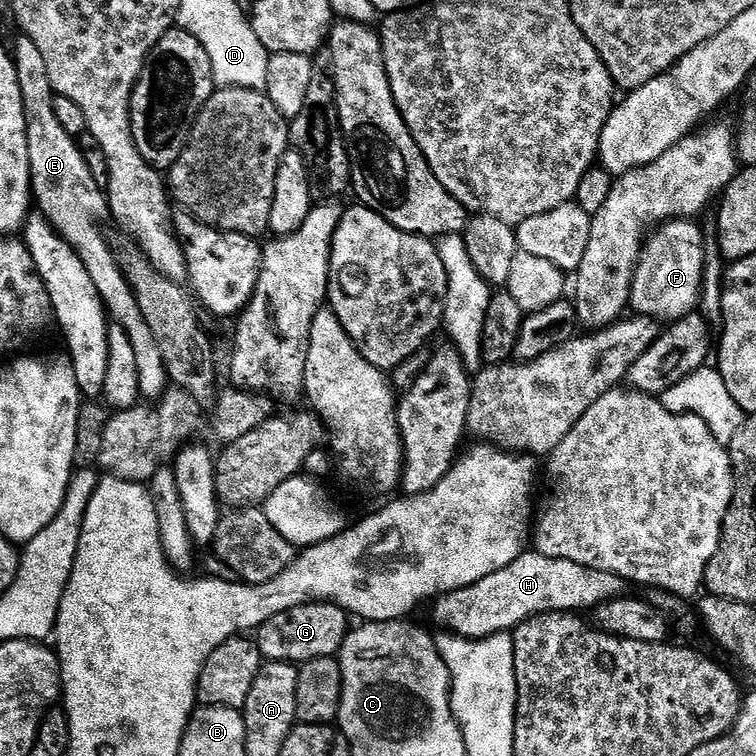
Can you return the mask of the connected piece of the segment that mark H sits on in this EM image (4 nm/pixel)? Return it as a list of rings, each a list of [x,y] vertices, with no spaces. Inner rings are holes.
[[[525,550],[522,555],[518,558],[514,558],[514,562],[510,562],[510,566],[502,566],[502,570],[494,570],[494,574],[486,574],[486,578],[482,578],[478,582],[474,582],[470,586],[465,588],[459,588],[453,592],[446,592],[437,597],[435,597],[434,605],[436,604],[436,609],[433,610],[432,616],[441,624],[441,629],[447,630],[449,633],[455,634],[457,636],[465,636],[468,640],[481,640],[487,636],[493,636],[499,632],[511,633],[520,624],[526,623],[528,620],[532,619],[533,616],[540,616],[546,612],[584,612],[586,608],[589,610],[595,609],[597,605],[603,604],[616,597],[621,597],[624,593],[624,587],[626,587],[626,581],[624,578],[620,577],[614,572],[602,570],[602,569],[592,569],[591,567],[582,566],[578,562],[570,562],[569,560],[563,560],[562,558],[550,558],[546,554],[535,550]]]

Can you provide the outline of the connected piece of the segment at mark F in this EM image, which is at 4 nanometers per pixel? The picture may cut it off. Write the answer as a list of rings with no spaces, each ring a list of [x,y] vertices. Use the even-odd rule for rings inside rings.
[[[677,218],[661,223],[647,237],[637,263],[629,300],[631,311],[661,322],[675,322],[689,315],[701,301],[707,263],[704,232],[696,222]]]

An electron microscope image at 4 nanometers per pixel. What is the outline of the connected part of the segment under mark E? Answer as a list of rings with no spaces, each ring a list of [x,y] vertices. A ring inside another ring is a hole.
[[[20,44],[20,64],[16,67],[16,73],[24,99],[24,113],[28,119],[27,142],[33,199],[40,208],[39,213],[76,250],[111,319],[130,338],[130,346],[134,346],[134,362],[138,362],[140,395],[145,401],[155,401],[163,397],[169,387],[168,371],[164,365],[162,350],[158,350],[158,342],[154,342],[154,334],[150,334],[150,326],[146,318],[142,318],[136,295],[128,296],[132,287],[125,278],[121,261],[112,252],[103,230],[100,229],[99,218],[106,216],[108,212],[107,197],[101,189],[99,191],[96,188],[94,174],[76,144],[78,142],[75,137],[68,134],[55,118],[52,105],[54,93],[47,76],[46,62],[38,46]]]

